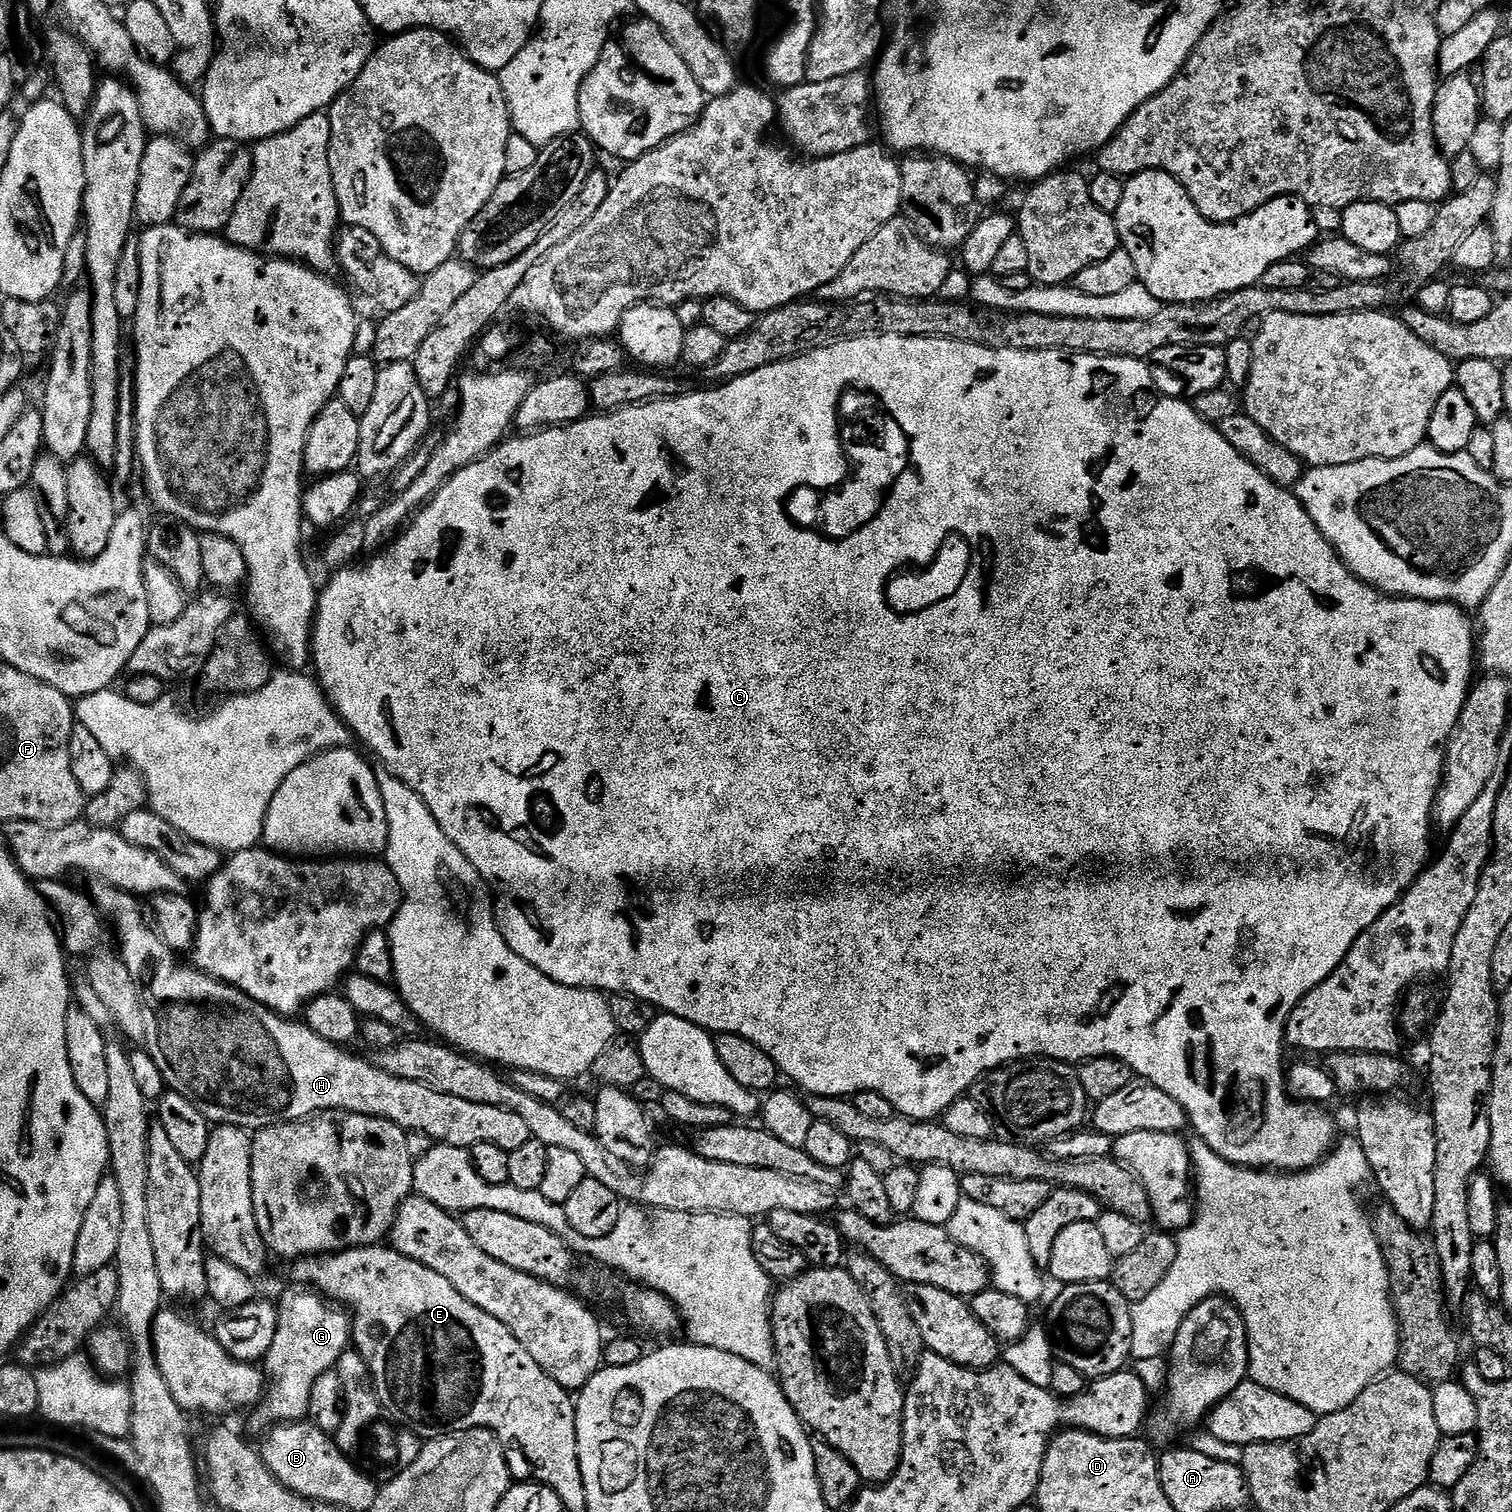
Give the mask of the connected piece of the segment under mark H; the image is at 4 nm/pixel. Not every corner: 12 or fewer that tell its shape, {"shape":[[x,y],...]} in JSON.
{"shape":[[96,882],[146,1051],[213,1125],[325,1112],[513,1152],[510,1110],[398,1078],[191,963]]}

